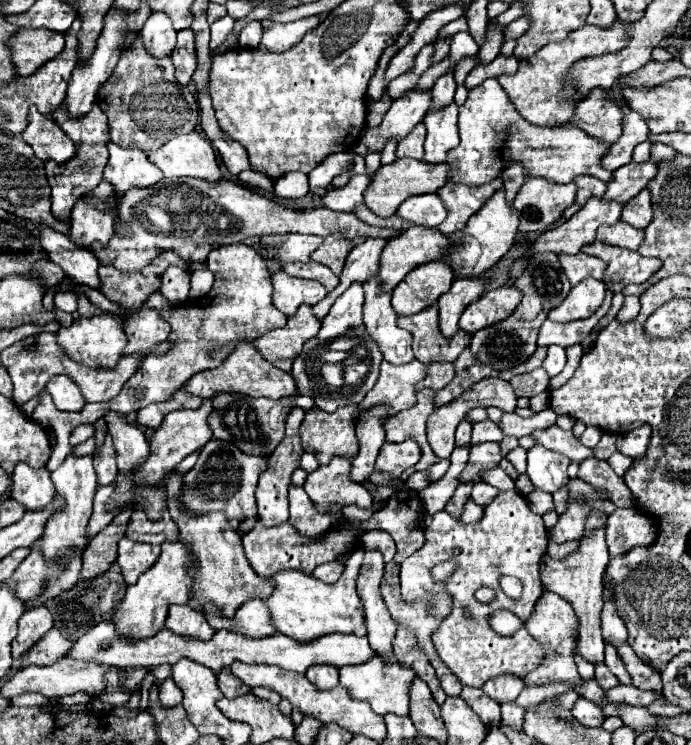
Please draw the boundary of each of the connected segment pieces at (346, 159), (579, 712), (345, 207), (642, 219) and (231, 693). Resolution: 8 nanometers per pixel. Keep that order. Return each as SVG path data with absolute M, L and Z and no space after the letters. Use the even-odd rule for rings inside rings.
M344 152L344 154L332 154L324 162L320 162L310 172L310 194L314 194L316 188L328 188L338 174L348 172L348 168L352 166L352 160L354 160L354 154Z
M580 696L578 702L574 704L572 714L574 714L574 718L576 718L582 726L602 726L602 722L606 720L604 714L602 714L602 710L600 710L600 706L588 702L588 700L582 698L582 696Z
M354 174L344 188L330 190L322 202L326 208L336 212L354 212L356 204L364 204L364 192L370 186L370 176Z
M644 188L638 196L626 202L626 208L622 212L622 220L628 222L630 226L636 226L644 230L652 222L652 198L650 190Z
M222 668L222 670L218 672L218 688L220 688L220 692L222 692L226 698L236 698L236 694L248 694L248 692L252 692L250 688L242 686L242 684L238 682L238 678L228 672L228 668Z

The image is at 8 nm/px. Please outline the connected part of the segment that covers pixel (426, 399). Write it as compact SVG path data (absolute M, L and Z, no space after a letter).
M420 390L416 398L418 398L418 404L408 408L408 410L404 410L404 412L398 412L398 414L390 416L384 422L384 430L386 430L386 440L388 442L402 442L408 436L416 438L416 442L422 448L423 458L414 468L417 471L421 471L428 469L430 465L426 457L437 457L433 453L430 444L428 444L428 438L426 438L428 416L436 410L436 404L434 404L436 392L434 390Z

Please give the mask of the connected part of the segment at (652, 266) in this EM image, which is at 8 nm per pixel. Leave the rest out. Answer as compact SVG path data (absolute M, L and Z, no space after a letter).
M592 242L582 248L582 252L592 254L608 264L604 284L612 292L622 292L626 284L642 284L646 282L660 266L660 258L646 258L640 252L602 244L602 242Z

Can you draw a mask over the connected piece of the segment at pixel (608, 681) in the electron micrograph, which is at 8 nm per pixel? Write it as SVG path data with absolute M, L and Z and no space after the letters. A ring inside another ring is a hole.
M604 664L596 666L596 682L598 682L604 690L610 690L610 688L614 688L614 686L620 684L618 678L616 678Z

